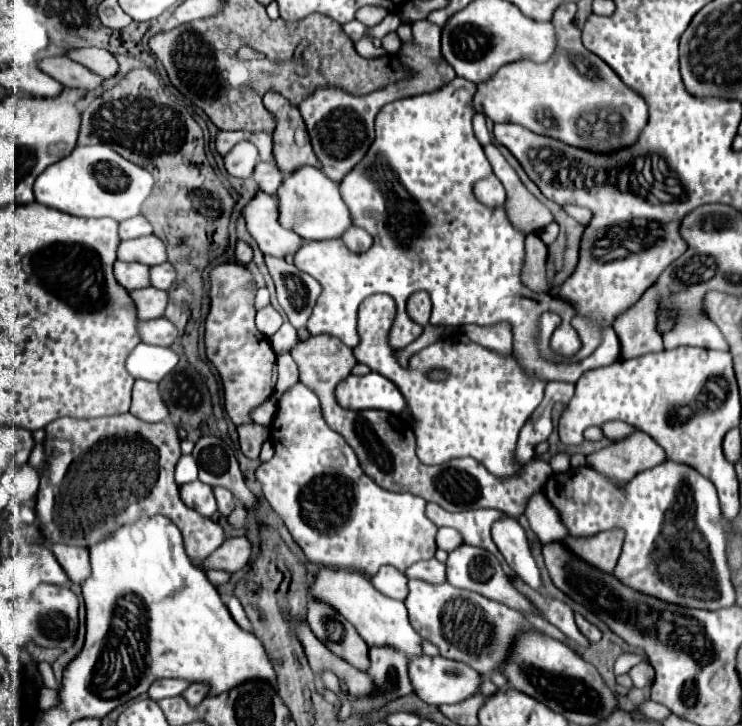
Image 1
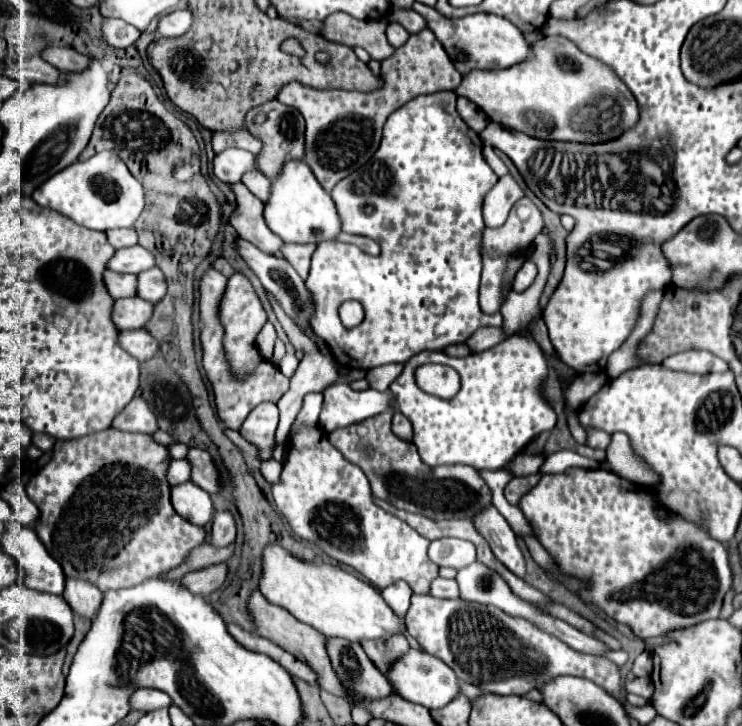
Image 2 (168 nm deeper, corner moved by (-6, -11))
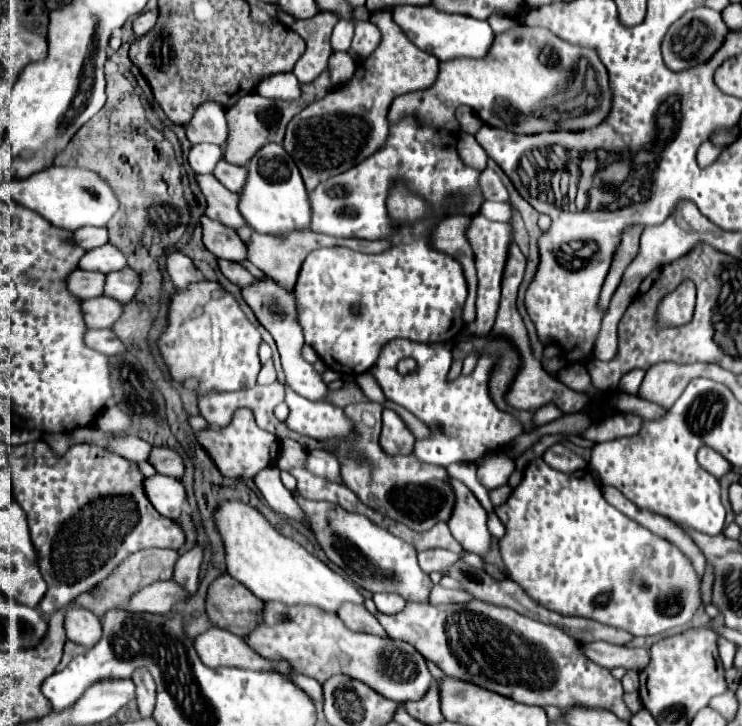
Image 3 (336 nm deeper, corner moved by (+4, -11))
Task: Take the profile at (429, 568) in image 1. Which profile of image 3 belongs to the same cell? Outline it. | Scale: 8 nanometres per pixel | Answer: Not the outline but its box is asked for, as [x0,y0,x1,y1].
[431,584,475,604]

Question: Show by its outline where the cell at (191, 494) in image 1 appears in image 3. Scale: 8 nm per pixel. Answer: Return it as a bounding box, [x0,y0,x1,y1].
[145,474,185,520]

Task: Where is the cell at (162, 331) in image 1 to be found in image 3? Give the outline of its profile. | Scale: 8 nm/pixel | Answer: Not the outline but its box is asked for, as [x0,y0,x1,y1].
[85,330,125,356]

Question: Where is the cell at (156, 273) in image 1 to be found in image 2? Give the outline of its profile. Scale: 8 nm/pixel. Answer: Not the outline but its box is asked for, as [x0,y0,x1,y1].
[137,268,167,302]

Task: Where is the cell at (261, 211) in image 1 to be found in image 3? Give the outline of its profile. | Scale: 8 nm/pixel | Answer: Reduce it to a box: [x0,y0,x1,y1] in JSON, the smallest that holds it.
[195,174,245,228]

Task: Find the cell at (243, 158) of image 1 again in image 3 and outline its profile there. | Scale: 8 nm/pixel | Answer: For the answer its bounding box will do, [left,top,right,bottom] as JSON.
[189,144,223,174]

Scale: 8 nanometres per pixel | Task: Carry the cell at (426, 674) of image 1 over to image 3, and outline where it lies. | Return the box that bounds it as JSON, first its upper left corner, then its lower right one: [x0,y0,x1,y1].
[243,602,433,704]

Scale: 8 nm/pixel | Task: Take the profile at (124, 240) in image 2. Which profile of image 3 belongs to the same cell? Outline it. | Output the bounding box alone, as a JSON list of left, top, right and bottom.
[73,226,107,250]

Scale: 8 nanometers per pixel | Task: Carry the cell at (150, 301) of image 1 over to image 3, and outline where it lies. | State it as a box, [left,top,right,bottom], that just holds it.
[81,296,121,328]

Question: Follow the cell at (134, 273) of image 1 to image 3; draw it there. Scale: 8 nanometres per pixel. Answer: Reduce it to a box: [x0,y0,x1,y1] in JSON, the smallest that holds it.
[67,268,105,300]

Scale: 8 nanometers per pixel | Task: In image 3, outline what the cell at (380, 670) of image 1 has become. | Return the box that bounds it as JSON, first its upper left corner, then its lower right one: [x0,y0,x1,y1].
[337,604,387,636]

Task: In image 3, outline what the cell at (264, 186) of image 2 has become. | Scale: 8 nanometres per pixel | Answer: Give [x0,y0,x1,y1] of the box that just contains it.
[213,160,247,192]

